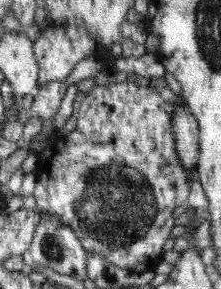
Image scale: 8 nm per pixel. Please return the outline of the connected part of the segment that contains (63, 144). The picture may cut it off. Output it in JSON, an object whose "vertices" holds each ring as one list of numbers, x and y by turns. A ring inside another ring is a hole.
{"vertices":[[125,81,119,82,119,89,117,89,117,83,115,82,99,82,85,96,85,111,79,107,75,129,64,137,54,137,46,145,45,149,38,154,38,164,35,169,37,183,33,193,36,201,36,213,46,213,48,217,57,215,60,217,60,223,68,225,76,233,76,236,87,252,95,251,101,257,104,257,105,261,110,261,113,265,117,265,121,269,135,273,154,271,156,265,163,260,163,245,170,238,171,228,175,226,173,224,173,221,175,221,173,210,187,201,190,189,188,174,181,165,179,156,175,151,174,133,172,130,173,113,175,113,175,107,164,101,160,93,154,91,148,85,140,85,135,81],[103,99,107,101,107,105,101,105,101,109,107,107,107,111,101,111,99,117,97,117,95,109,97,109,97,103,103,103]]}

